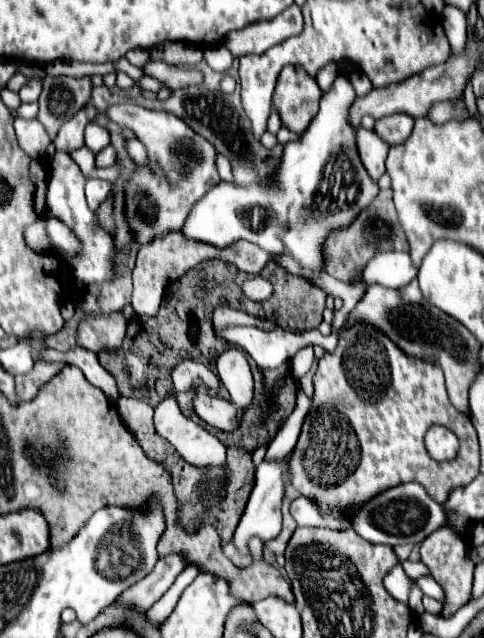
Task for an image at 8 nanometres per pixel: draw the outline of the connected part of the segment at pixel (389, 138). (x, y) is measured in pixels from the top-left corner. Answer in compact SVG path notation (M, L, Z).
M401 113L401 115L389 115L385 119L375 121L375 133L387 143L387 145L401 145L405 139L409 139L413 131L413 117Z

